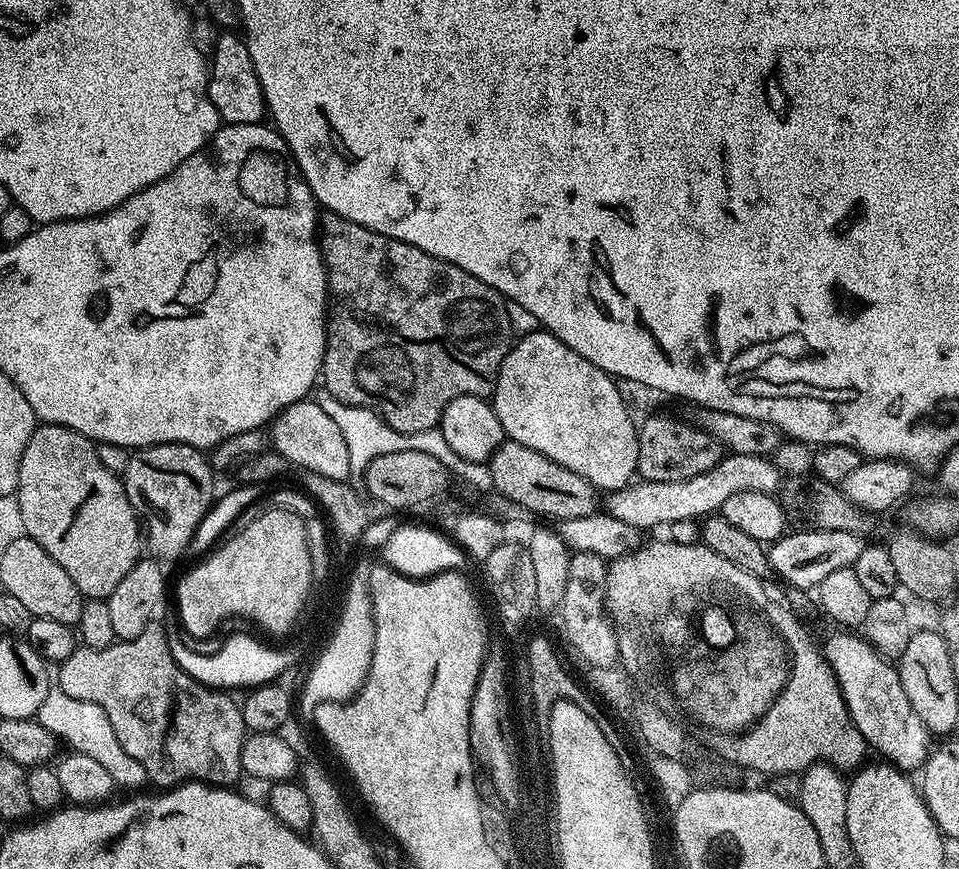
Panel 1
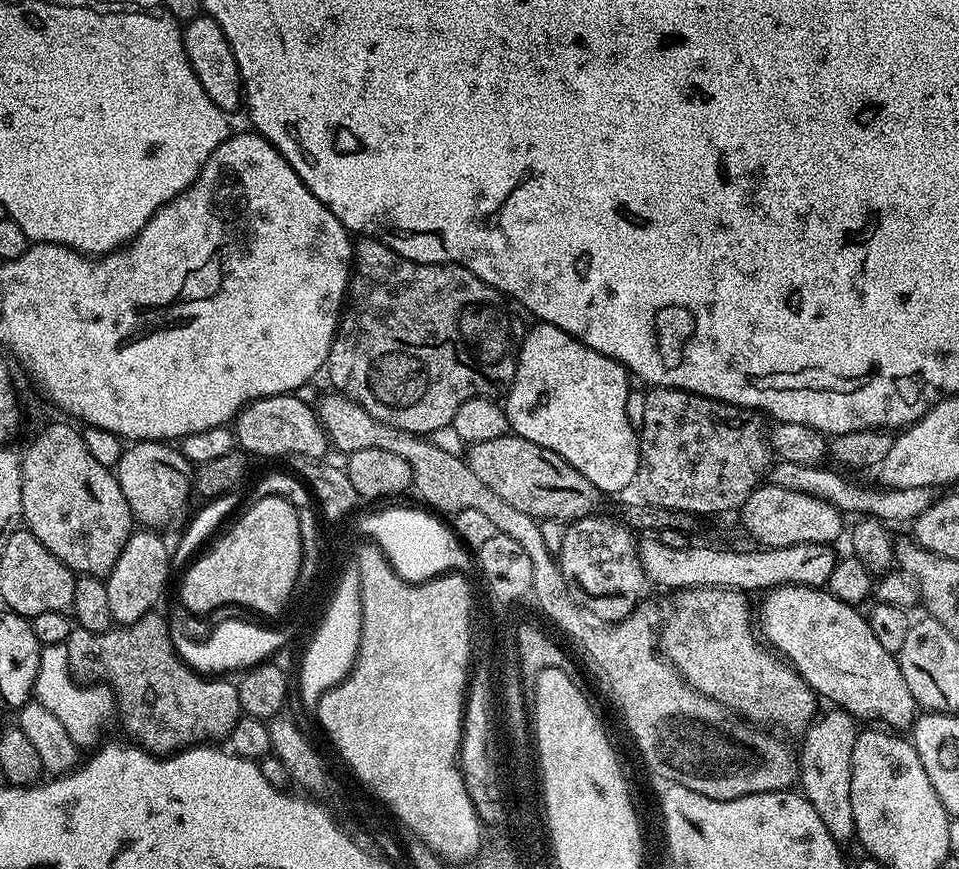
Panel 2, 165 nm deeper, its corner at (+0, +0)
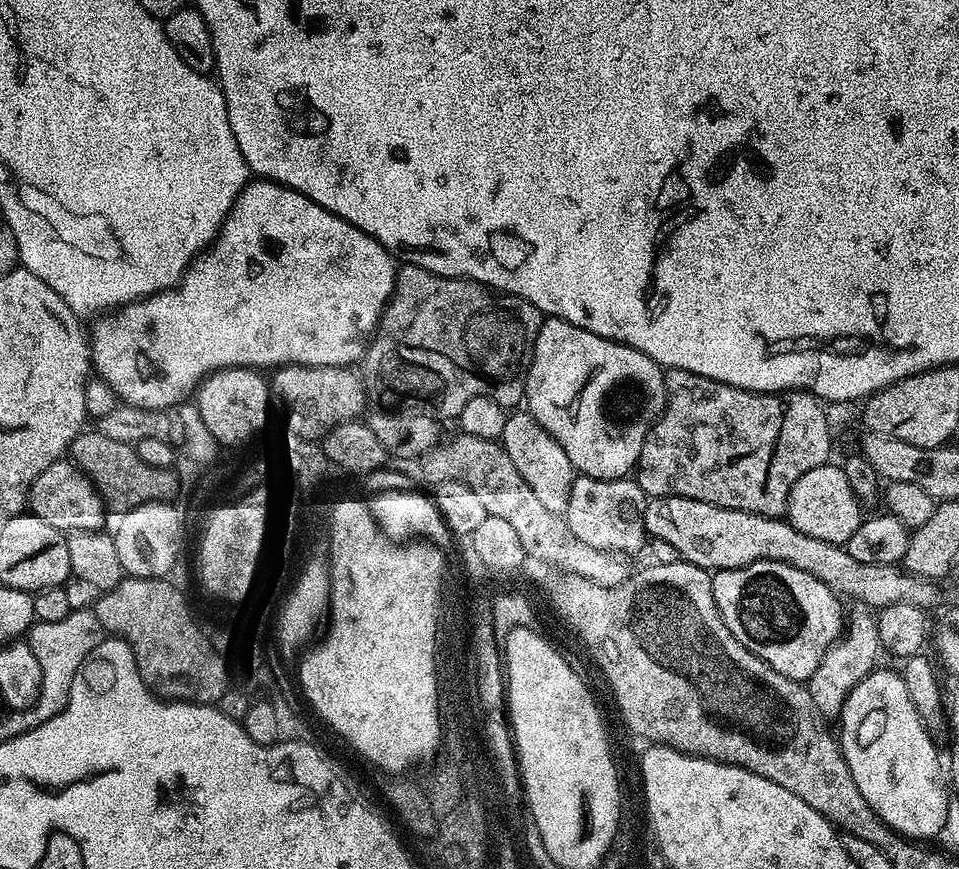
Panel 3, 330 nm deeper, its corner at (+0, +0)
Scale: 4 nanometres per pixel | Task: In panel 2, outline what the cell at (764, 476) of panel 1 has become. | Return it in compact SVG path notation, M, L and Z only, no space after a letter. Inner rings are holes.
M780 460L773 465L772 482L784 489L798 490L800 493L809 493L811 496L820 497L824 501L830 502L841 513L858 512L857 515L873 516L890 524L915 521L922 510L928 508L934 499L933 489L928 487L868 488L848 480L842 476L843 473L837 469L834 470L828 469L828 466L801 466L797 463Z

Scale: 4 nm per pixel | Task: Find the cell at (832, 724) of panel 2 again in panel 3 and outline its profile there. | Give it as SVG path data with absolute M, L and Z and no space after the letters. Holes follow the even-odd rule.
M856 606L846 616L846 623L840 637L827 648L818 662L818 670L806 681L810 698L814 698L814 706L825 718L836 718L840 708L846 702L850 690L862 682L877 667L876 655L881 655L882 649L878 638L876 617L867 607Z

